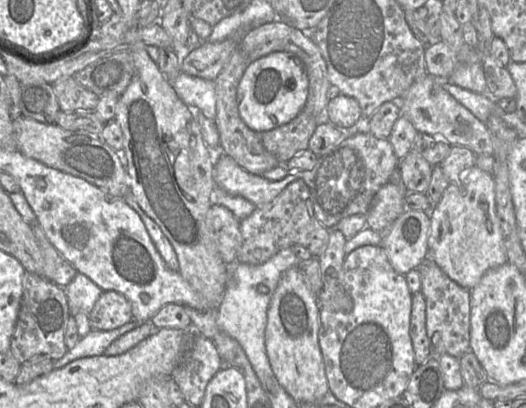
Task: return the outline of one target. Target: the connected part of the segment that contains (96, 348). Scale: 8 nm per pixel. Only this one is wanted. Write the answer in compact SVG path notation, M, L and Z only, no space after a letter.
M133 319L125 325L109 331L92 329L86 336L79 339L74 348L68 350L59 360L54 361L54 369L60 369L76 359L103 355L113 341L141 324Z

